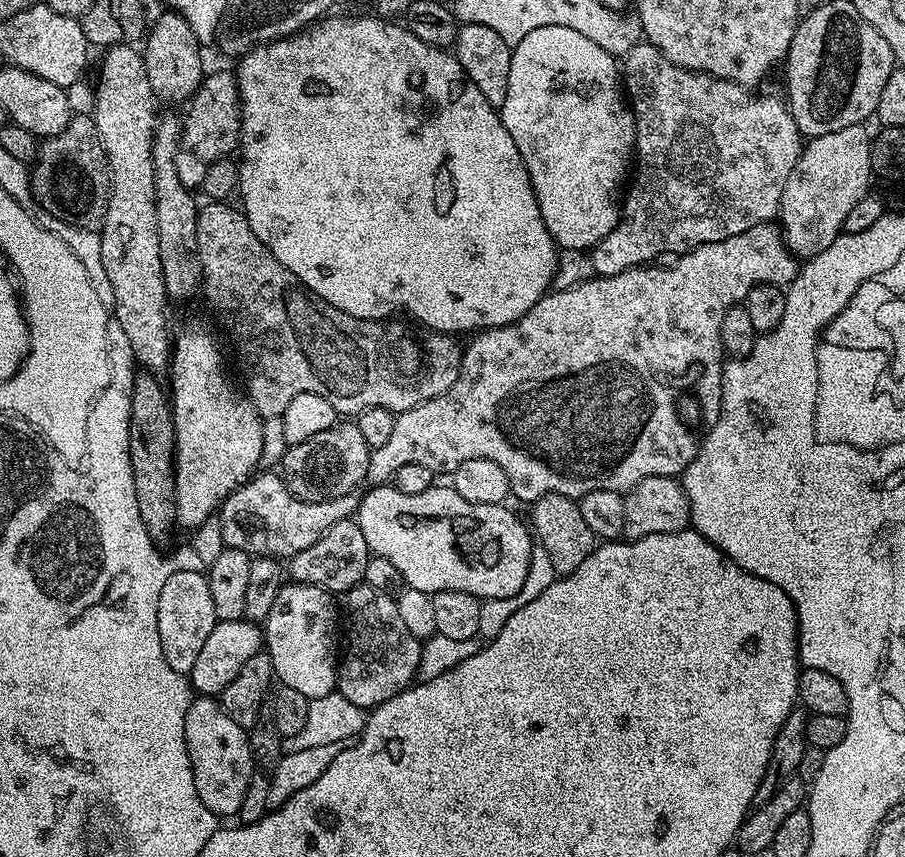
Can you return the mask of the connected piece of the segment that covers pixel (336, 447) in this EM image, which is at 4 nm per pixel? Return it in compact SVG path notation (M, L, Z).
M337 422L330 430L322 430L322 434L306 438L306 442L293 444L287 451L282 475L288 489L300 500L322 502L344 496L359 489L359 484L363 485L368 475L370 449L354 422Z

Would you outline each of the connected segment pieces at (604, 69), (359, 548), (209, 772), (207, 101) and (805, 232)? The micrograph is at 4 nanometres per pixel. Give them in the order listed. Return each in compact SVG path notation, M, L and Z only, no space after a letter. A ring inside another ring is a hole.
M538 26L513 47L506 102L498 111L506 134L514 138L514 146L522 154L538 198L538 210L542 210L542 222L546 222L552 241L561 249L573 248L575 252L595 248L620 221L622 189L636 150L636 116L622 91L622 68L617 57L602 50L598 42L578 34L578 30L570 30L570 26Z
M355 519L334 522L314 546L306 546L297 556L291 557L286 572L295 583L324 588L333 594L343 594L364 583L366 562L370 553L366 537ZM292 564L292 565L291 565Z
M197 695L186 710L186 750L190 754L190 766L194 774L194 786L198 790L198 798L218 818L235 817L242 806L242 798L246 798L246 790L254 775L252 769L252 744L248 741L249 733L220 705L219 699Z
M209 71L200 81L187 108L188 117L183 117L180 141L176 143L176 165L178 178L182 178L186 187L196 190L199 189L202 178L206 178L206 170L210 170L214 162L237 151L240 142L241 110L240 90L235 75L231 71Z
M855 124L834 134L813 136L800 149L796 168L782 190L778 224L784 233L788 251L797 258L816 256L836 236L841 235L846 214L863 197L869 195L872 171L872 140L867 127Z

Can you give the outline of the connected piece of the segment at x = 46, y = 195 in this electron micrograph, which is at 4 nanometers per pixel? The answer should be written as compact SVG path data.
M73 115L66 130L47 137L37 147L36 159L30 168L30 187L37 204L54 214L54 218L87 232L97 231L104 225L112 176L91 115Z

